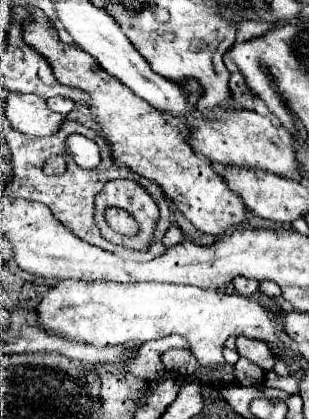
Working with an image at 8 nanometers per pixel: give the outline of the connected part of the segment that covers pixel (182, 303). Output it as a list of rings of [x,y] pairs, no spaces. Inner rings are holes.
[[[60,281],[58,285],[50,287],[44,299],[38,305],[38,321],[44,329],[68,337],[68,339],[78,339],[88,345],[136,345],[136,343],[146,343],[152,339],[166,337],[170,333],[182,335],[188,345],[192,355],[198,359],[200,365],[218,365],[216,371],[212,373],[196,373],[202,381],[226,381],[235,382],[234,365],[224,363],[222,349],[224,341],[230,335],[244,335],[260,341],[270,341],[278,343],[278,331],[280,321],[276,315],[270,319],[270,311],[266,311],[258,301],[242,297],[238,293],[228,295],[224,289],[214,291],[214,289],[198,289],[190,285],[166,285],[166,283],[134,283],[134,285],[114,285],[108,281],[98,281],[98,283],[84,283],[84,281]]]

